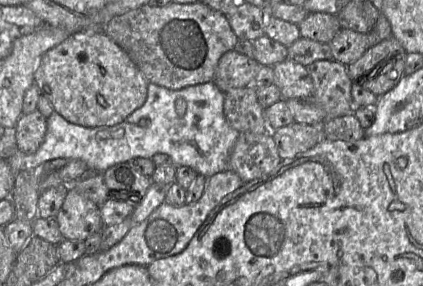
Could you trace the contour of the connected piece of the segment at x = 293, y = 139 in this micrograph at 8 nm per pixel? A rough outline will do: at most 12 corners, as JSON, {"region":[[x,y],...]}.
{"region":[[292,123],[272,131],[289,160],[322,140],[320,126]]}

